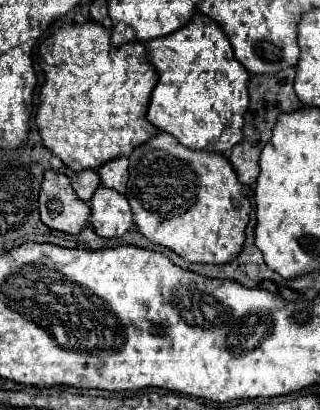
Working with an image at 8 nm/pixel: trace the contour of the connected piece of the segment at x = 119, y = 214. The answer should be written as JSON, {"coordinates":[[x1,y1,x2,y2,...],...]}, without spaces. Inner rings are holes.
{"coordinates":[[99,187,89,201,91,207,91,227,99,237,113,239,123,237,133,225,133,213,129,201,107,187]]}

